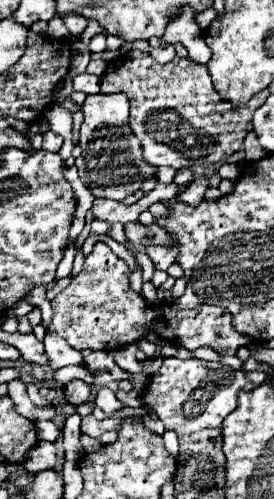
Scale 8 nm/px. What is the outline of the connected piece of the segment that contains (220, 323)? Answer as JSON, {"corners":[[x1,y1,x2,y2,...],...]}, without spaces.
{"corners":[[101,242,95,244,93,252,85,258,81,274,55,296,51,332,65,338,75,350,117,350,141,340,149,332,155,332,169,342,179,342,179,346,187,350,207,346,221,356,233,356,237,348,251,342,245,334,233,330,231,314,221,306,203,304,183,312,173,306,151,308,143,296,131,290,129,274,127,264,117,258,109,246]]}

